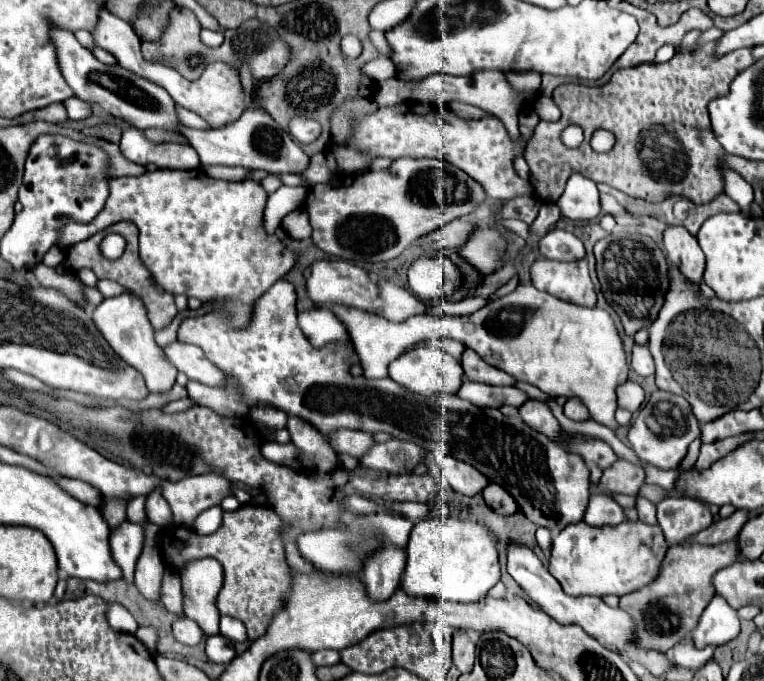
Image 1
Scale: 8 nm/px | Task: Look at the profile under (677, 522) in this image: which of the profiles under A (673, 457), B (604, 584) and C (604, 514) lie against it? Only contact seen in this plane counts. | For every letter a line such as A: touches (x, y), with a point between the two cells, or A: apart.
A: apart
B: touches (663, 535)
C: apart

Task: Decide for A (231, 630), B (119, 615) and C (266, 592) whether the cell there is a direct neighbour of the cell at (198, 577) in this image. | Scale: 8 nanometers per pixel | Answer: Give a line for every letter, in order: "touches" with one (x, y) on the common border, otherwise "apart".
A: touches (218, 623)
B: apart
C: touches (222, 576)

